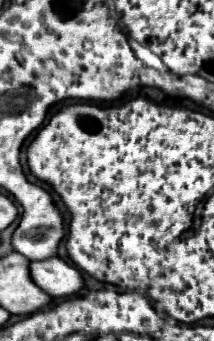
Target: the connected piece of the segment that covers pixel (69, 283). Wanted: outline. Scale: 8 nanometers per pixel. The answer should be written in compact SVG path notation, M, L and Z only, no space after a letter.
M48 258L30 264L32 280L54 298L70 298L82 292L84 278L78 268L66 264L62 258Z

